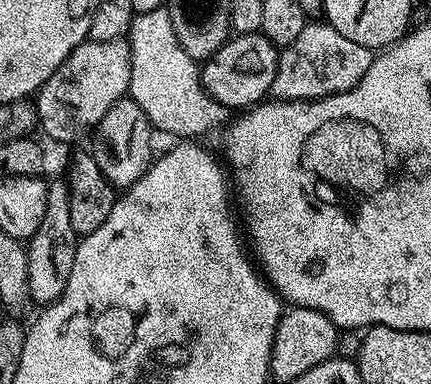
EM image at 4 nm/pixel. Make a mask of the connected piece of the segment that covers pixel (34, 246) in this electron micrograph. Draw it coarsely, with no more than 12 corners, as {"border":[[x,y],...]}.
{"border":[[66,180],[25,245],[34,304],[65,291],[80,240]]}

